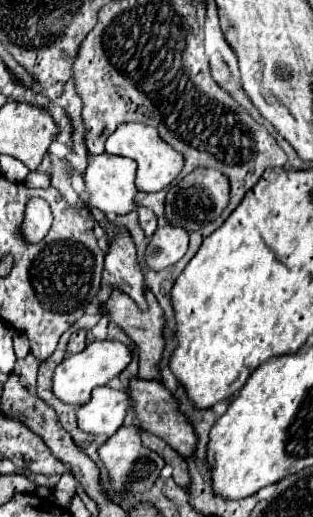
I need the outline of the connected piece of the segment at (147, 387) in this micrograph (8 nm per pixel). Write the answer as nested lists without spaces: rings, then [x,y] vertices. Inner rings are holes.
[[[140,378],[130,380],[130,398],[132,398],[134,412],[138,414],[142,428],[148,430],[150,434],[156,434],[156,436],[150,436],[148,432],[140,430],[142,442],[144,442],[150,450],[154,450],[156,454],[160,454],[166,464],[170,464],[170,466],[176,468],[176,470],[174,470],[174,482],[188,492],[190,474],[188,474],[188,466],[186,466],[184,458],[194,456],[198,436],[196,436],[192,424],[188,422],[188,418],[178,410],[178,400],[172,396],[172,392],[170,392],[160,380],[140,380]],[[164,440],[166,440],[172,448],[170,448]],[[178,454],[180,454],[180,464],[178,464]]]

